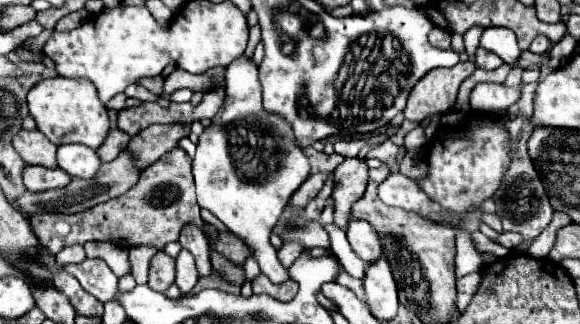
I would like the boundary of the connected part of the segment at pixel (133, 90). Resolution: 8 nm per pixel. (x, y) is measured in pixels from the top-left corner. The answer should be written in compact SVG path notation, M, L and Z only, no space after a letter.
M137 83L128 86L124 93L127 97L136 98L144 102L154 101L160 103L160 105L164 105L164 107L168 107L168 105L171 103L171 101L169 102L164 97L153 95L147 89Z

